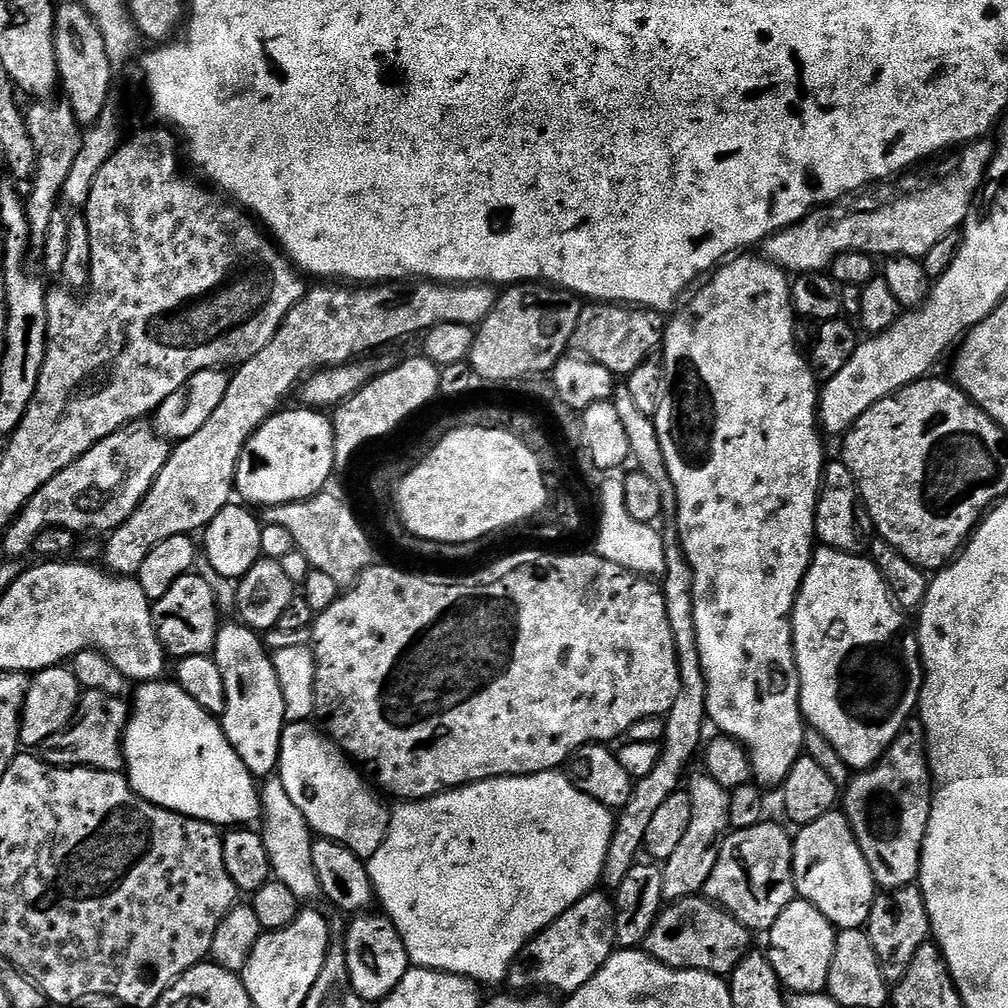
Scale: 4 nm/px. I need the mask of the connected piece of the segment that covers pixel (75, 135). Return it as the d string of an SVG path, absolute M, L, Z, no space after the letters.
M44 98L32 102L26 108L24 121L28 127L30 139L36 151L36 173L33 176L30 194L25 197L27 224L30 226L32 248L42 250L49 233L53 214L58 210L58 203L63 195L66 178L70 178L70 170L74 167L74 158L78 158L78 150L82 139L82 126L76 121L72 107L66 102L60 104L56 98Z

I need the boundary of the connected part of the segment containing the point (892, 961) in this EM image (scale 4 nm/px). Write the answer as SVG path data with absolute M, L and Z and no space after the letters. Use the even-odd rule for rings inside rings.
M919 887L881 891L872 904L866 931L870 938L870 946L874 946L874 954L878 954L884 979L894 986L904 977L906 970L910 970L910 962L914 962L918 946L927 944L930 940L928 911Z

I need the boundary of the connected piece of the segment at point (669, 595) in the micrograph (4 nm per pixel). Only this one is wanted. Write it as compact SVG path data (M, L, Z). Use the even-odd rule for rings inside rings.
M665 531L663 538L665 566L662 573L662 581L664 580L662 591L666 602L666 618L670 618L670 634L674 634L674 646L680 671L680 689L678 698L674 698L674 706L670 706L668 715L664 717L664 738L654 770L650 770L650 774L639 777L633 783L630 802L626 802L626 806L619 809L615 817L610 846L606 850L606 862L600 875L603 887L608 890L615 890L618 886L622 886L626 874L630 874L630 870L638 863L639 856L636 855L641 855L646 829L650 827L650 821L654 818L656 811L662 807L662 802L666 802L666 798L670 798L670 794L674 794L681 787L688 763L695 756L697 759L702 748L702 741L705 739L704 724L706 725L708 720L706 684L704 671L700 665L696 627L694 626L692 571L684 552L677 543L678 537L675 531Z

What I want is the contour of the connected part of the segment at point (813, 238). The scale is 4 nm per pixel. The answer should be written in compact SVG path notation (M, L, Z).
M988 138L972 140L969 144L949 151L943 158L933 159L915 170L897 175L891 182L881 182L871 190L861 191L831 206L816 209L800 223L768 237L762 245L763 259L778 265L789 274L799 274L831 269L834 258L838 258L838 254L847 252L864 252L873 258L889 256L923 258L940 239L953 235L963 225L966 214L972 209L988 175L992 155L996 153L996 144L990 141Z

